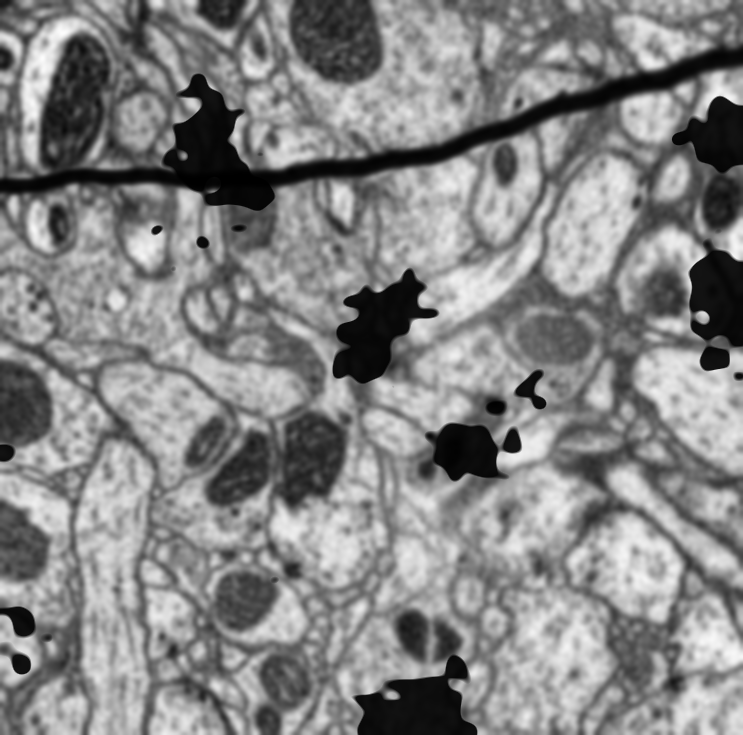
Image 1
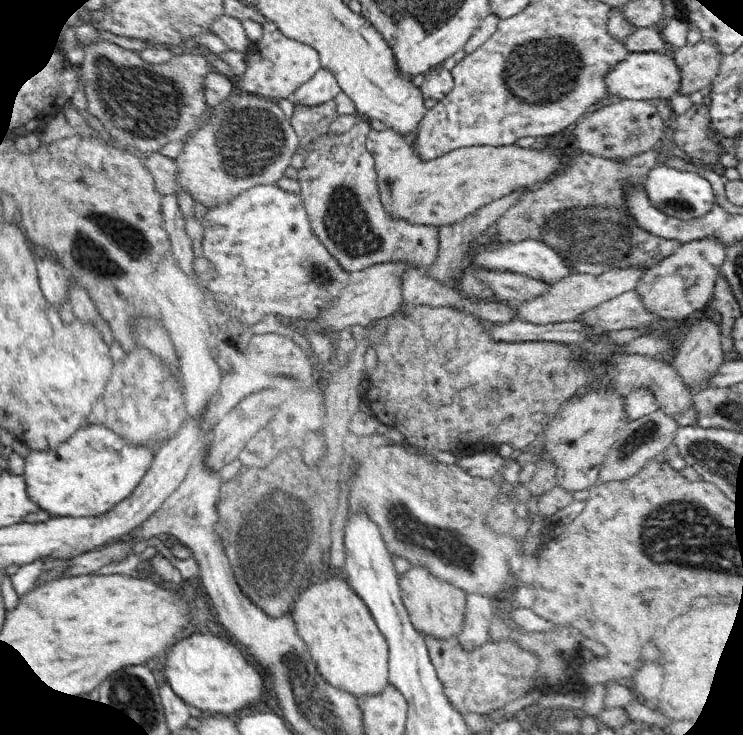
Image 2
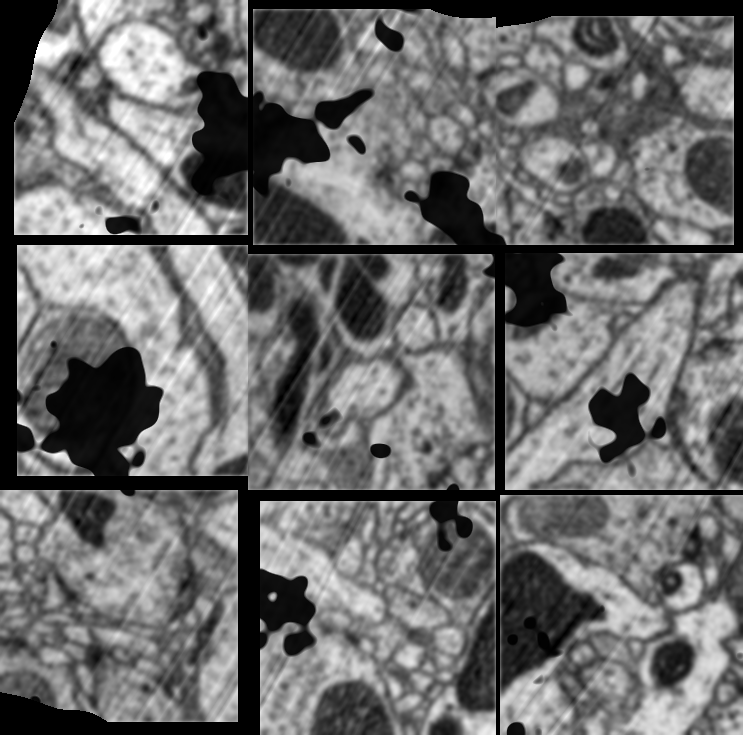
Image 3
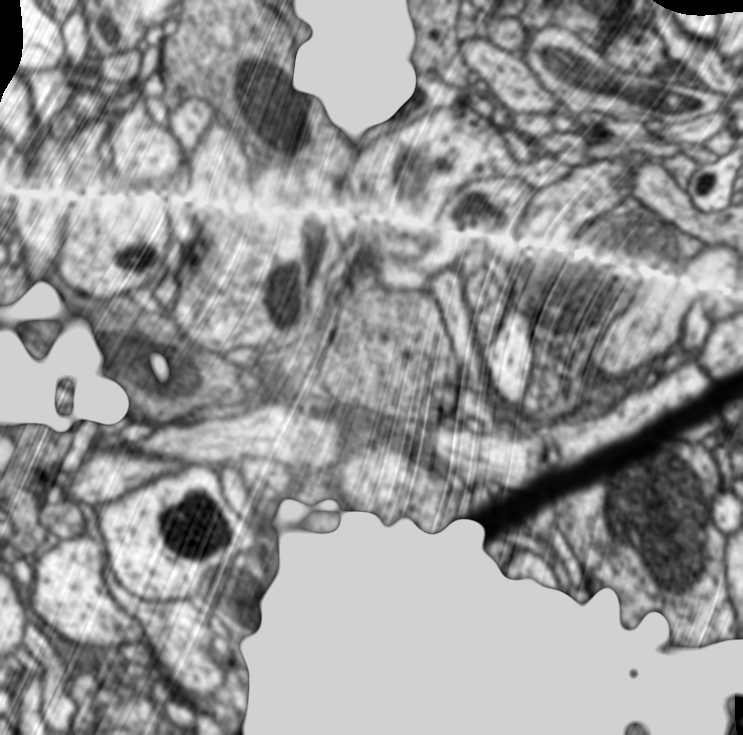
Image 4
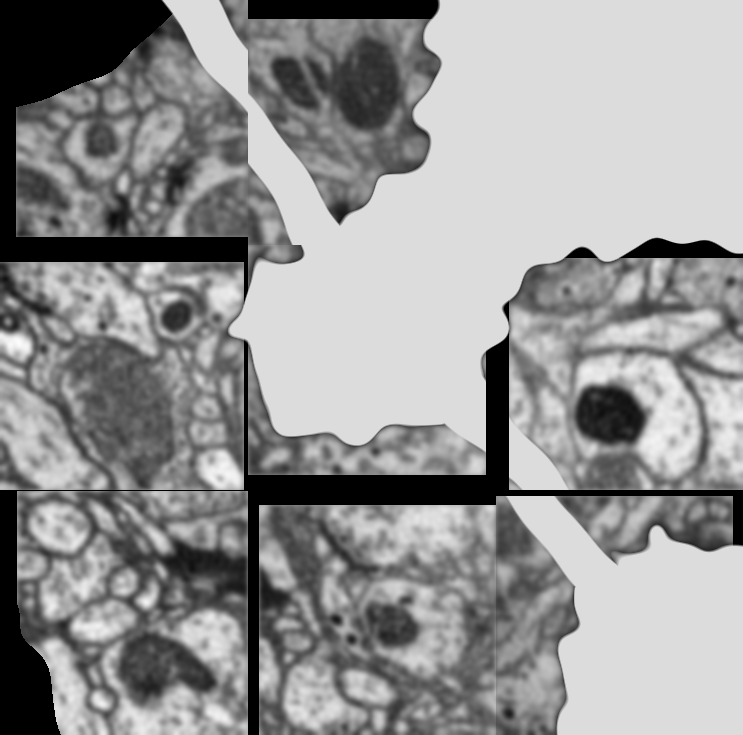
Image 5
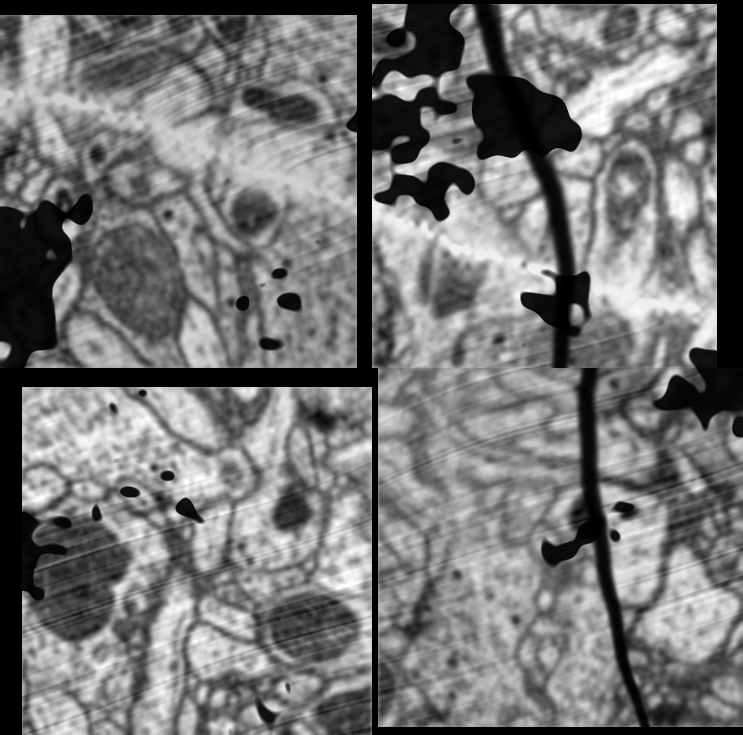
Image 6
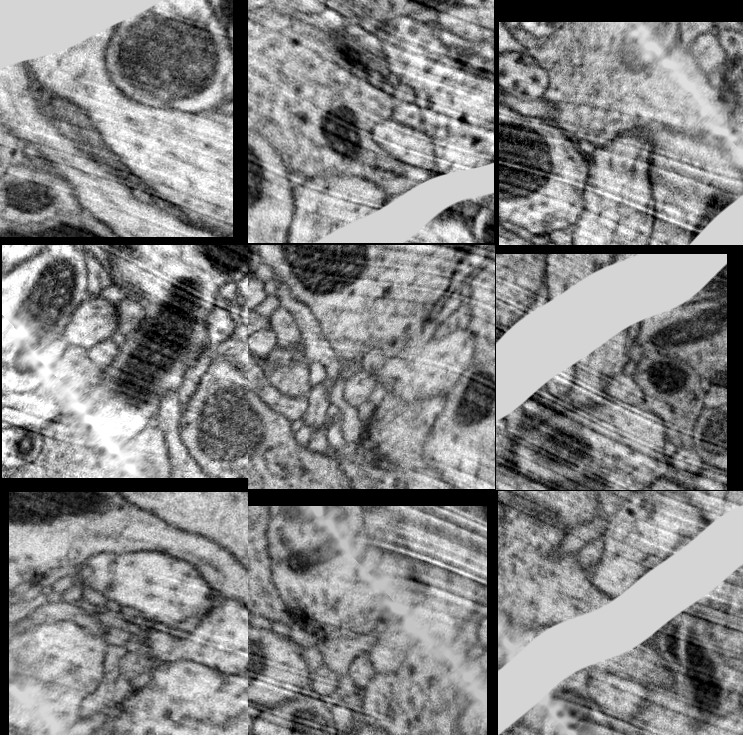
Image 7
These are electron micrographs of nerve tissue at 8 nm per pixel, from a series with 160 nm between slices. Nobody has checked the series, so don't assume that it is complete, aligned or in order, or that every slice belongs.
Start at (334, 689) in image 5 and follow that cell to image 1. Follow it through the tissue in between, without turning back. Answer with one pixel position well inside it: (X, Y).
(170, 617)

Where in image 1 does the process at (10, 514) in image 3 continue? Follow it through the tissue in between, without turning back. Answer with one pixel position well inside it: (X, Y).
(649, 114)

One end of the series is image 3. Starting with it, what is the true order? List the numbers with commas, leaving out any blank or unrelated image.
3, 7, 1, 2, 6, 4, 5

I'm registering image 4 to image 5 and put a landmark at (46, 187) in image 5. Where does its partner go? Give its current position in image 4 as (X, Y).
(624, 90)

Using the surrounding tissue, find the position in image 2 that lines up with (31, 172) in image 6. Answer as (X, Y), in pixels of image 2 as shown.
(739, 216)

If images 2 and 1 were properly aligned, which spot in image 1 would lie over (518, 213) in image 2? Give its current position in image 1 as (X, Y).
(141, 335)

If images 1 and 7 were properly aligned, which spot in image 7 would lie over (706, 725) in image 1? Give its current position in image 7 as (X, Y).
(222, 716)

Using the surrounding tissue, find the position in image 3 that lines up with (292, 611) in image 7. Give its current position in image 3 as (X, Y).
(501, 210)

